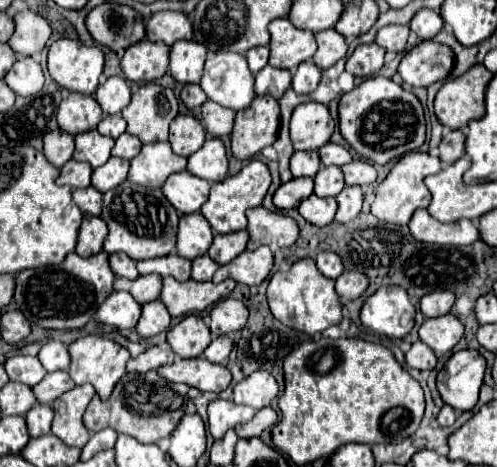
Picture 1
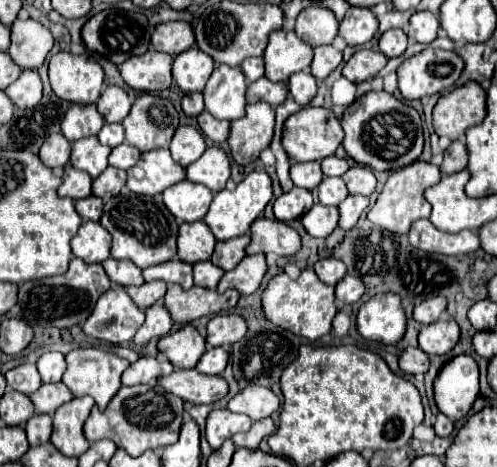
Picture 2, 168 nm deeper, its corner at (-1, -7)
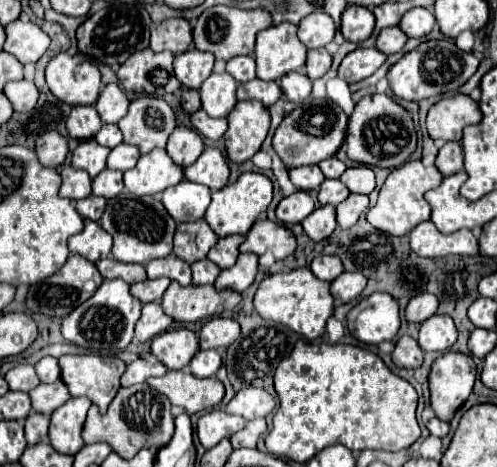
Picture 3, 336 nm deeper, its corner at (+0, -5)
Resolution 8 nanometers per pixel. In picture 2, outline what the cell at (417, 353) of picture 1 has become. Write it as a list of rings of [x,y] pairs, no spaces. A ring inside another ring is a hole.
[[[405,347],[399,355],[399,367],[403,373],[427,373],[429,369],[429,357],[419,347]]]

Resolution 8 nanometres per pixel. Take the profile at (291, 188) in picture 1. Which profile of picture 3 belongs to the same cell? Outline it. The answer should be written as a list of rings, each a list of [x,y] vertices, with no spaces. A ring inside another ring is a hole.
[[[296,191],[288,197],[284,197],[280,203],[278,203],[278,209],[276,209],[276,217],[286,223],[286,225],[292,225],[292,223],[300,223],[306,215],[310,215],[314,211],[314,201],[312,197],[306,193],[306,191]]]

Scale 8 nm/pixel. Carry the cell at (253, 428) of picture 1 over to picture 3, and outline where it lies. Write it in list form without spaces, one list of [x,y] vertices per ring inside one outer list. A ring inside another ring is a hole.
[[[254,419],[254,421],[248,421],[246,427],[238,433],[234,433],[230,437],[232,441],[232,447],[238,449],[238,447],[256,447],[258,439],[262,433],[268,431],[268,425],[266,425],[266,419]]]

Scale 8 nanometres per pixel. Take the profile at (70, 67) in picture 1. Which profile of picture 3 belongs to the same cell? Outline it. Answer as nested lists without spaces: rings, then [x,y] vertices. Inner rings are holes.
[[[58,53],[46,67],[48,89],[64,103],[94,105],[100,93],[100,71],[84,55]]]

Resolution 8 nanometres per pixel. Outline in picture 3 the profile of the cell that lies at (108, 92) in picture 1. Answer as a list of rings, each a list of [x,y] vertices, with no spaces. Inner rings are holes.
[[[110,83],[100,93],[96,109],[100,113],[102,123],[118,123],[126,115],[128,105],[130,105],[130,101],[128,101],[126,93],[122,91],[122,87],[118,83]]]

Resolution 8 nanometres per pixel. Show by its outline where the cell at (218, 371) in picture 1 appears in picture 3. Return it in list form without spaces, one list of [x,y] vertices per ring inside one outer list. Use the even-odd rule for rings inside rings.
[[[168,371],[164,377],[148,379],[152,389],[168,395],[172,405],[184,407],[190,415],[218,405],[224,397],[224,385],[216,377],[198,379],[190,371]]]

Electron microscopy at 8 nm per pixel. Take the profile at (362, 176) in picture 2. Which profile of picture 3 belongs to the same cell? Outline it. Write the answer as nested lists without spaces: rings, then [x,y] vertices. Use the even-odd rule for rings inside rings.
[[[366,165],[350,167],[342,173],[340,181],[350,189],[350,193],[364,193],[370,195],[374,191],[374,171]]]

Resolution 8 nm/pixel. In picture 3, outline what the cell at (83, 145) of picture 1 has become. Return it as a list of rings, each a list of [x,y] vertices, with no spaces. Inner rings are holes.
[[[96,139],[80,141],[80,145],[72,153],[72,167],[84,169],[94,179],[102,169],[106,169],[106,157],[110,149],[104,145],[98,145]]]

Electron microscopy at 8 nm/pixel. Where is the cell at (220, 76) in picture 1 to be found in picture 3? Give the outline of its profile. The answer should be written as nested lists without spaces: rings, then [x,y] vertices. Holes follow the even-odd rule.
[[[212,73],[200,89],[202,95],[202,109],[210,117],[228,117],[230,111],[234,109],[236,101],[236,87],[238,81],[230,77],[230,73]]]

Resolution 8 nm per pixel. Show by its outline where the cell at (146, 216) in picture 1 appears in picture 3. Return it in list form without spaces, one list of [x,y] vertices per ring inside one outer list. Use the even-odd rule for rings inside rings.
[[[122,191],[108,201],[100,225],[112,235],[112,255],[122,263],[140,263],[150,259],[160,259],[172,253],[172,239],[176,233],[176,221],[166,213],[162,201],[154,197],[136,197],[130,191]]]

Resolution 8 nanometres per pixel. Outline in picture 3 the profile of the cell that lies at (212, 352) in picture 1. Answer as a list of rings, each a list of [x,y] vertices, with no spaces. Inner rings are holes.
[[[202,349],[192,357],[190,371],[192,371],[192,375],[196,375],[200,379],[202,377],[214,377],[216,371],[220,369],[220,365],[222,365],[222,355],[216,349],[210,349],[210,351]]]

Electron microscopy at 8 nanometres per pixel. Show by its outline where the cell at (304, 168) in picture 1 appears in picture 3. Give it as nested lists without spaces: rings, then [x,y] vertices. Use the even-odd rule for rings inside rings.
[[[304,165],[304,167],[290,169],[290,181],[296,185],[296,189],[310,191],[320,187],[320,183],[324,181],[324,175],[318,165],[308,165],[308,167]]]

